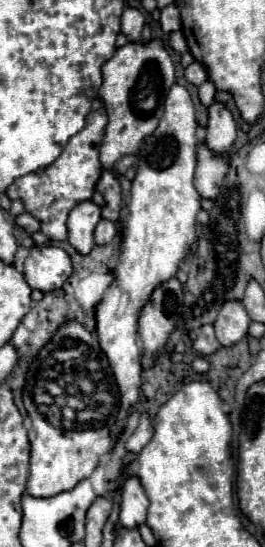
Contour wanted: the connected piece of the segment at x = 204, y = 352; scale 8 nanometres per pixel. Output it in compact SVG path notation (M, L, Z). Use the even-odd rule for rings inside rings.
M211 324L201 326L201 334L199 334L199 336L195 338L195 342L193 342L195 352L199 352L201 356L209 356L209 354L213 354L219 346L221 346L221 344L219 344L217 338L215 338L213 326L211 326Z

